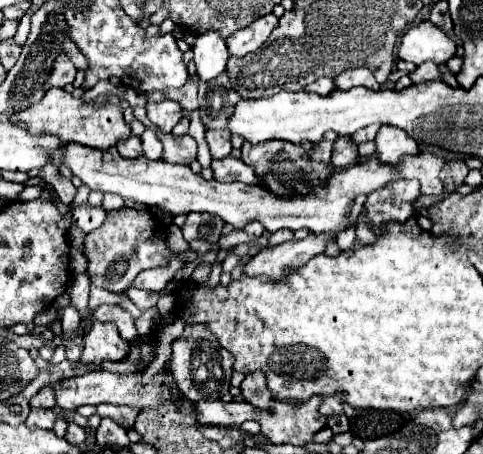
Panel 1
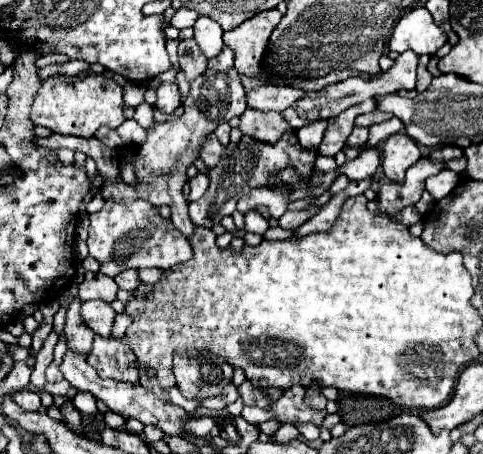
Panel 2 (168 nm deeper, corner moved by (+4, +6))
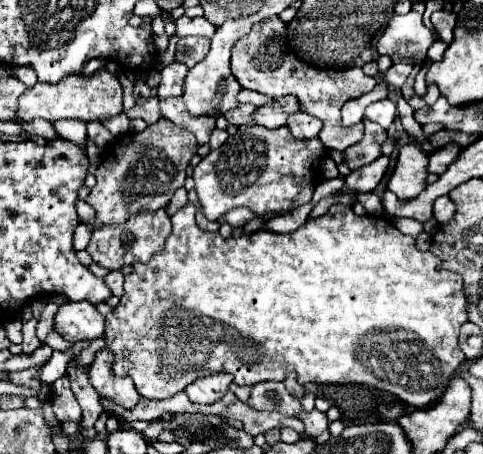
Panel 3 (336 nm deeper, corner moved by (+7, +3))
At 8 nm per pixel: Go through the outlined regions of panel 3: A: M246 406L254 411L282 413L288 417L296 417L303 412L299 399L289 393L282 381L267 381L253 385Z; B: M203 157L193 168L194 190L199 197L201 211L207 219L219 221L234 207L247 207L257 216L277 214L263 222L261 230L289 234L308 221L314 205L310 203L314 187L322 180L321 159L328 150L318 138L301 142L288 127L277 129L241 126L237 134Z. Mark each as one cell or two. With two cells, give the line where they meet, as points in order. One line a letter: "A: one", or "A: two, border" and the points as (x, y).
A: one
B: two, border (309, 202), (295, 205), (284, 213), (277, 215)

